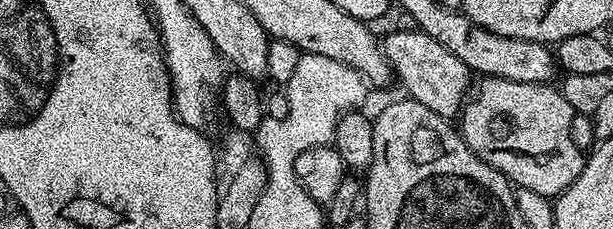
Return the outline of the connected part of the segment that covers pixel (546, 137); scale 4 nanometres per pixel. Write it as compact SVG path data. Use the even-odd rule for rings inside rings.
M483 77L478 95L469 99L460 115L460 133L480 160L506 177L515 187L532 188L555 199L575 182L584 168L584 150L574 143L576 115L557 85Z

